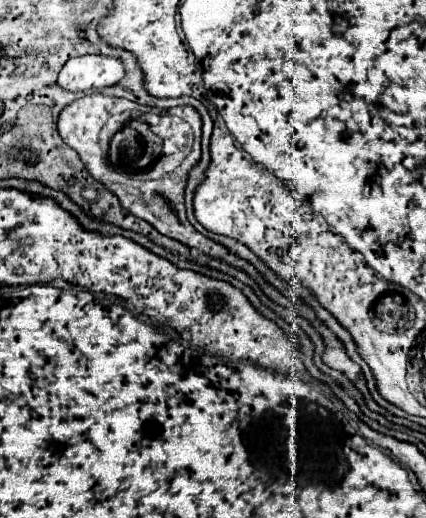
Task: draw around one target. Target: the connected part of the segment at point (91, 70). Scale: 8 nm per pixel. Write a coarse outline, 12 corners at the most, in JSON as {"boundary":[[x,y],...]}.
{"boundary":[[88,54],[68,60],[58,84],[70,92],[114,86],[120,60]]}

